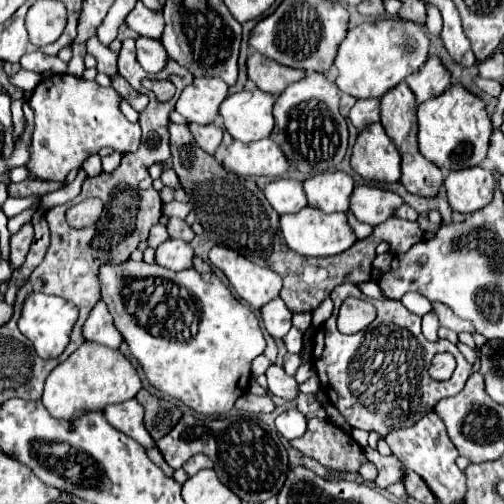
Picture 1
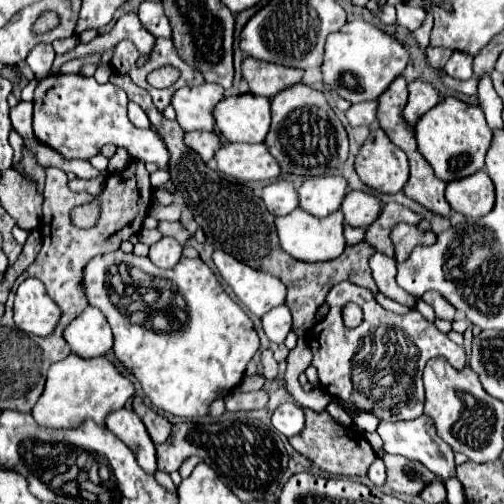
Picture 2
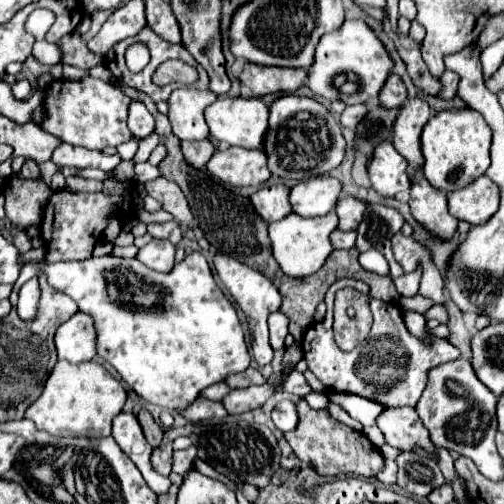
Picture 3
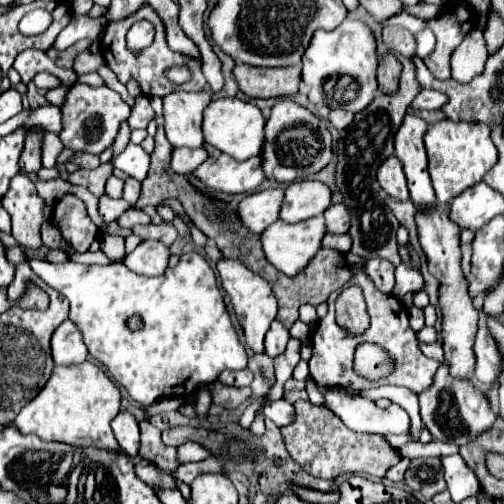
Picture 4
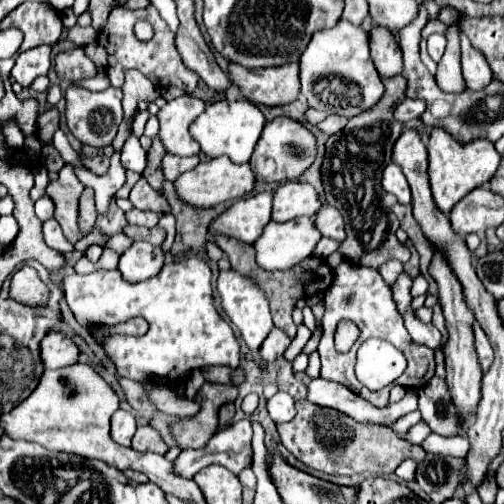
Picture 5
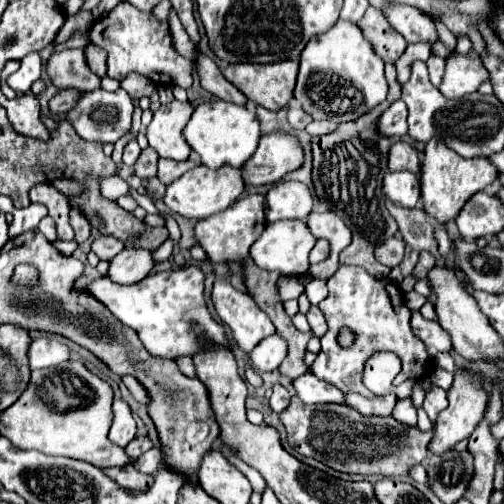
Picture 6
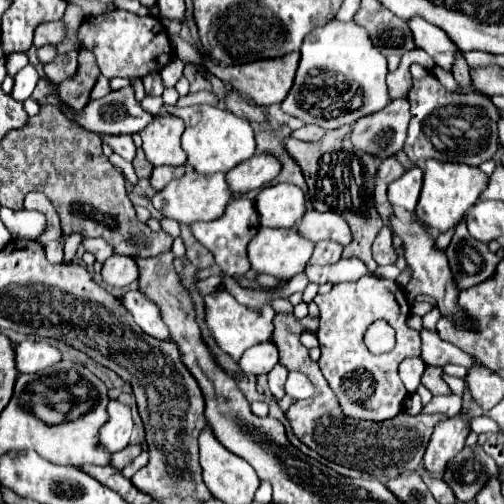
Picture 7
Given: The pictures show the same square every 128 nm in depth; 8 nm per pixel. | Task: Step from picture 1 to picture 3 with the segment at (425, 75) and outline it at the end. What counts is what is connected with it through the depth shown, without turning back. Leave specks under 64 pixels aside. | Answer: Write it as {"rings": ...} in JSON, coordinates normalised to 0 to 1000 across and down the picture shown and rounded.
{"rings":[[[813,198],[802,206],[786,246],[782,246],[782,294],[810,317],[810,349],[817,349],[837,333],[841,310],[833,294],[833,266],[841,246],[853,234],[853,210],[837,198]]]}

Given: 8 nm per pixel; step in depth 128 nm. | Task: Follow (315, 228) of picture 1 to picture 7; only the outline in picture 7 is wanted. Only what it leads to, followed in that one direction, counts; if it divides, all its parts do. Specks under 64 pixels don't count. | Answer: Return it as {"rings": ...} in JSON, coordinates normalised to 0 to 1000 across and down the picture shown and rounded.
{"rings":[[[516,452],[492,484],[492,516],[508,544],[579,552],[603,540],[623,484],[591,468],[583,452]]]}

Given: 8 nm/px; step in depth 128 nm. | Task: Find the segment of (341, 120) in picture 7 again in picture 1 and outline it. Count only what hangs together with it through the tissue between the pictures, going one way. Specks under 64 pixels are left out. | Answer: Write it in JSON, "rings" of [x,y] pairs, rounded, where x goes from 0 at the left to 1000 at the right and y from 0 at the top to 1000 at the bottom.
{"rings":[[[810,40],[810,44],[722,44],[690,60],[687,75],[671,91],[671,107],[663,115],[667,135],[667,171],[675,183],[694,187],[702,194],[758,194],[774,175],[798,163],[810,147],[825,143],[849,103],[853,79],[837,63],[837,52]]]}

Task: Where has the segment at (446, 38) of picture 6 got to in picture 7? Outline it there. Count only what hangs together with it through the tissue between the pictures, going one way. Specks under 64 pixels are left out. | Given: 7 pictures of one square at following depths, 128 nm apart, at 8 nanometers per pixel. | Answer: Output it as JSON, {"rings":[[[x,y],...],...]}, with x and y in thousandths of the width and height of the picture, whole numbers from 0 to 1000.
{"rings":[[[919,113],[907,115],[905,123],[901,123],[897,149],[915,171],[921,173],[935,171],[937,161],[931,143],[931,131],[927,129],[927,123]]]}

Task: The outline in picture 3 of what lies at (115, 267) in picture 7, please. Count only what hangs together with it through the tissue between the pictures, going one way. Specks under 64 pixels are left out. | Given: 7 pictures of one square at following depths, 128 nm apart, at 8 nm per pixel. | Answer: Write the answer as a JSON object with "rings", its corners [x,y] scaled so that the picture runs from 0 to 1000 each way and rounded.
{"rings":[[[302,476],[270,504],[286,528],[310,540],[333,540],[345,528],[345,488],[333,476]]]}

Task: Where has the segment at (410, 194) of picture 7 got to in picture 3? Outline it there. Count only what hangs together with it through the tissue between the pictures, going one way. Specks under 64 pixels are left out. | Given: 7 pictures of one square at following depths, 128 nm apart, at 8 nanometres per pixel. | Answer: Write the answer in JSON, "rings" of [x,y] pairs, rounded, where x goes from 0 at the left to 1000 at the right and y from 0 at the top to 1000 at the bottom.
{"rings":[[[778,282],[750,286],[746,310],[730,325],[730,349],[738,373],[758,389],[786,389],[790,381],[813,377],[806,317],[786,302]]]}

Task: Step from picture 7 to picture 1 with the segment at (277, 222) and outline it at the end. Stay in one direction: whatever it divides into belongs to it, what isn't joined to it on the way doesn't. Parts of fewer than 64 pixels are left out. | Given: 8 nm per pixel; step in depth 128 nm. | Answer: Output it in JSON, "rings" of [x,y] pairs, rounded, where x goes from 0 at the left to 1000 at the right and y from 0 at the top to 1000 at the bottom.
{"rings":[[[647,341],[603,357],[611,409],[631,413],[647,425],[690,421],[698,377],[702,377],[702,357],[683,341]]]}

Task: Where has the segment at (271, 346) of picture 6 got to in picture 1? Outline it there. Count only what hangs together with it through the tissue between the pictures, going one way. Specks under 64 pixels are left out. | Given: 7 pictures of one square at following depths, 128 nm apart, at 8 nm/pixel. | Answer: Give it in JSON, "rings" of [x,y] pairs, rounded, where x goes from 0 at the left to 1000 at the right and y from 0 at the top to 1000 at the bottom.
{"rings":[[[560,591],[532,599],[516,619],[520,619],[524,651],[540,671],[563,671],[567,659],[579,651],[579,623],[560,599]]]}

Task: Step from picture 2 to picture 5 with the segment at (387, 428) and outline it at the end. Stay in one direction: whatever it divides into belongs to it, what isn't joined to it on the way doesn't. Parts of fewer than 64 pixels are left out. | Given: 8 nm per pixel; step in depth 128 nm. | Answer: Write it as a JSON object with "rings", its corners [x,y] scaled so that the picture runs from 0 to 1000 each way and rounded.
{"rings":[[[643,750],[615,754],[607,794],[619,802],[631,802],[631,806],[647,806],[647,810],[683,817],[714,837],[766,841],[766,845],[778,845],[778,837],[786,829],[829,810],[829,778],[817,770],[810,770],[806,786],[794,798],[774,802],[770,810],[754,813],[754,810],[742,810],[738,802],[730,802],[710,782],[702,782],[694,770],[687,770],[671,758],[659,758],[659,754],[643,754]]]}

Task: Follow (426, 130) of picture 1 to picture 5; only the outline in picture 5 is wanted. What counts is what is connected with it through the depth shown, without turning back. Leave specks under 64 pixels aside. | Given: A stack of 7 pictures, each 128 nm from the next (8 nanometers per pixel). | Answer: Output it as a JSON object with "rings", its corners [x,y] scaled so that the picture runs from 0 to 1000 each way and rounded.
{"rings":[[[865,254],[853,262],[849,278],[849,349],[853,349],[853,373],[857,373],[857,393],[873,417],[893,425],[897,409],[913,401],[929,381],[940,373],[964,365],[976,357],[992,329],[992,306],[984,302],[980,286],[968,278],[940,278],[937,286],[909,286],[889,262],[877,254]]]}

